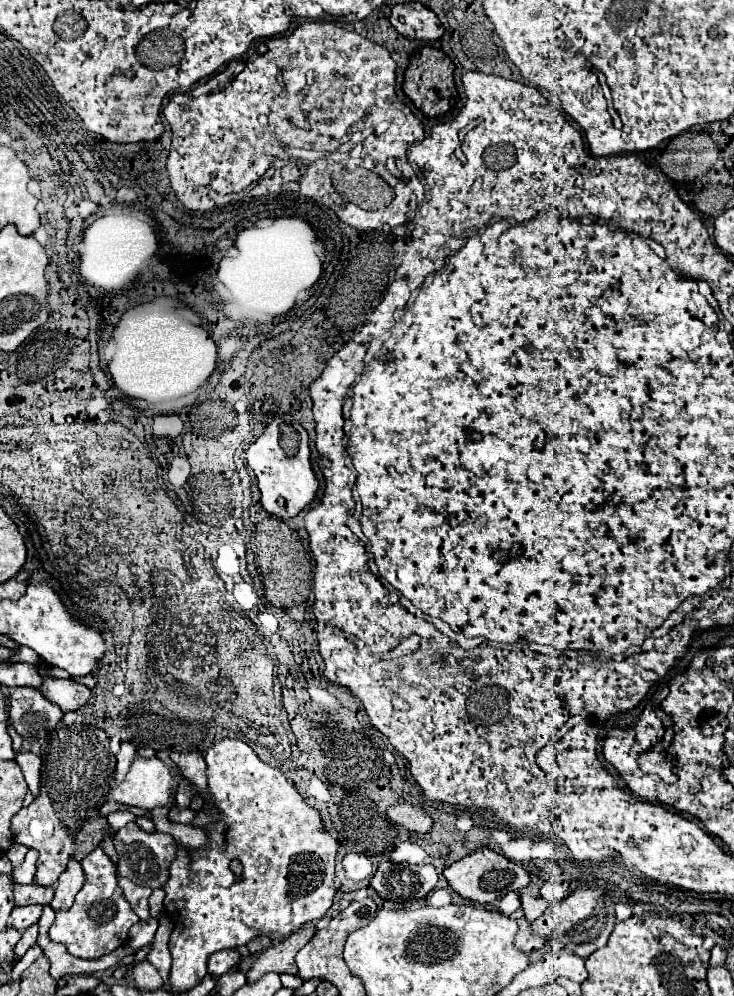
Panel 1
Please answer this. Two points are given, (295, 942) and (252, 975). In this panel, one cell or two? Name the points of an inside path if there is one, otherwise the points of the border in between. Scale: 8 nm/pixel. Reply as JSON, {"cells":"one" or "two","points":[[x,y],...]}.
{"cells":"one","points":[[275,956]]}

